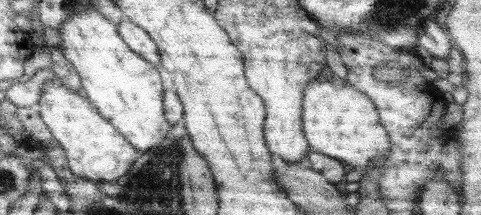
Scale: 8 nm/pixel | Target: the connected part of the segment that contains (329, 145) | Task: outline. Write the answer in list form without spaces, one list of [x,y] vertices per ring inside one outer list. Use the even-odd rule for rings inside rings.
[[[319,76],[305,88],[302,106],[303,135],[305,135],[307,143],[309,143],[310,151],[336,158],[343,164],[360,171],[370,166],[373,163],[372,160],[378,158],[378,156],[388,155],[391,143],[387,131],[380,124],[378,110],[374,102],[345,80],[341,80],[336,76],[331,76],[329,79],[326,76]]]

